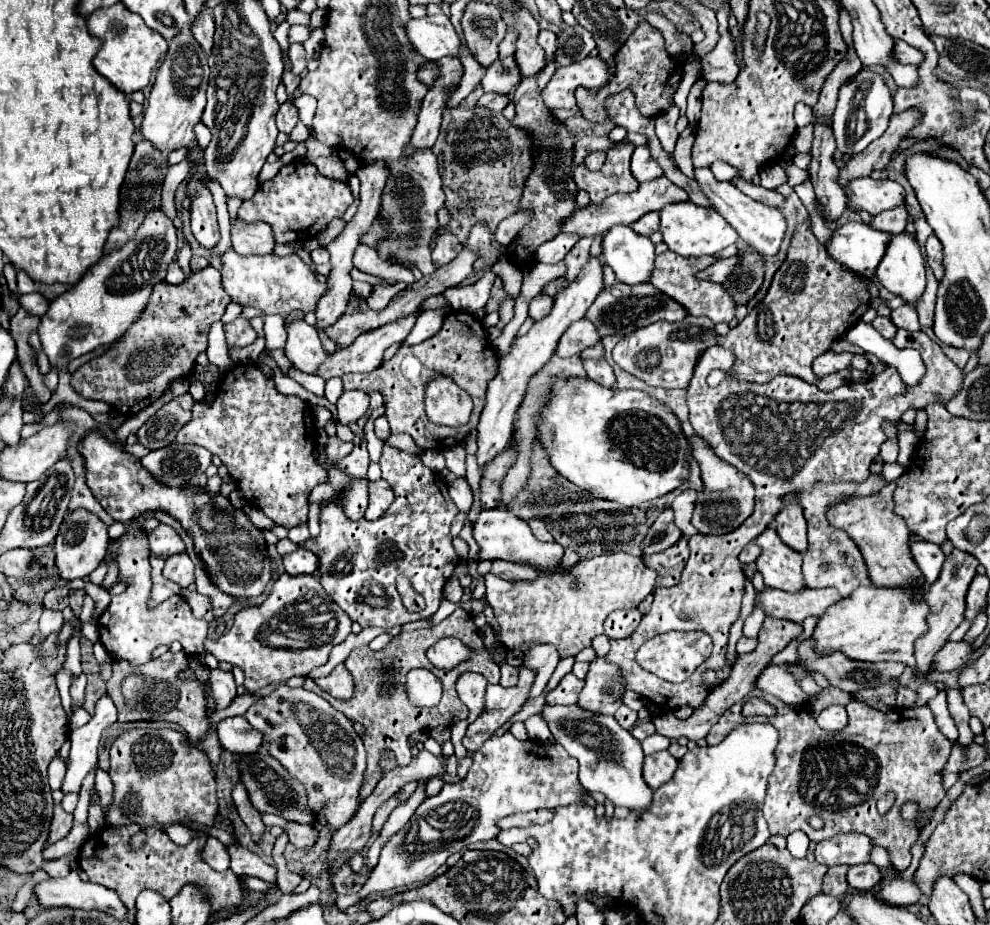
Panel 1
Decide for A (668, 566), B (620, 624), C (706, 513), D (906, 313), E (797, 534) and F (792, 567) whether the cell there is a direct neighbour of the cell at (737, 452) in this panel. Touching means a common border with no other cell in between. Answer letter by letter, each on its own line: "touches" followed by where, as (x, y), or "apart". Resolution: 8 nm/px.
A: touches (682, 571)
B: touches (630, 633)
C: touches (737, 469)
D: touches (908, 329)
E: touches (775, 516)
F: touches (763, 532)

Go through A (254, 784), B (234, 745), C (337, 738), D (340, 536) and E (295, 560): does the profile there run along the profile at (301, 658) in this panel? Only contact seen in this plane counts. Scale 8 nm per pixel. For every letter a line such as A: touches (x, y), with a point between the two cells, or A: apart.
A: apart
B: apart
C: touches (277, 684)
D: touches (332, 599)
E: touches (300, 575)

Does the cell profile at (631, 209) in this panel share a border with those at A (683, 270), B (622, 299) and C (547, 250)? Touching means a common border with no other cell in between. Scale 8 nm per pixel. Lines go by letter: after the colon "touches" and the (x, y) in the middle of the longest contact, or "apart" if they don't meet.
A: apart
B: apart
C: touches (572, 233)

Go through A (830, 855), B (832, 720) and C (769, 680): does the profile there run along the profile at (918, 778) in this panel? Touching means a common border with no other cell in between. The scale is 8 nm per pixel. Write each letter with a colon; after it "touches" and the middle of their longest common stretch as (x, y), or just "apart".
A: touches (849, 832)
B: touches (836, 731)
C: touches (779, 698)

